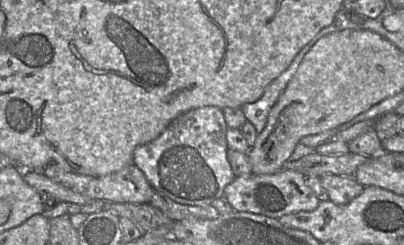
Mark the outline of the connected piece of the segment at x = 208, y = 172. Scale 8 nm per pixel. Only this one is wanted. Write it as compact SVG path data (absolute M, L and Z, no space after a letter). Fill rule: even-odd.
M204 106L189 110L172 120L165 130L153 141L139 145L133 153L133 164L145 175L156 192L185 205L210 205L215 199L224 196L225 187L235 175L227 158L227 124L221 108Z

